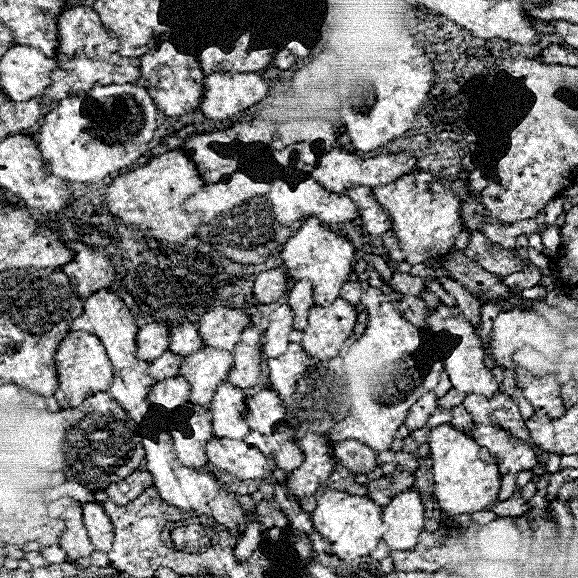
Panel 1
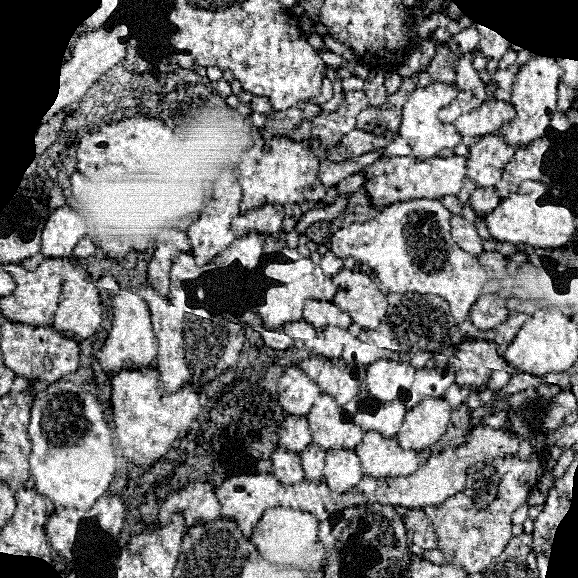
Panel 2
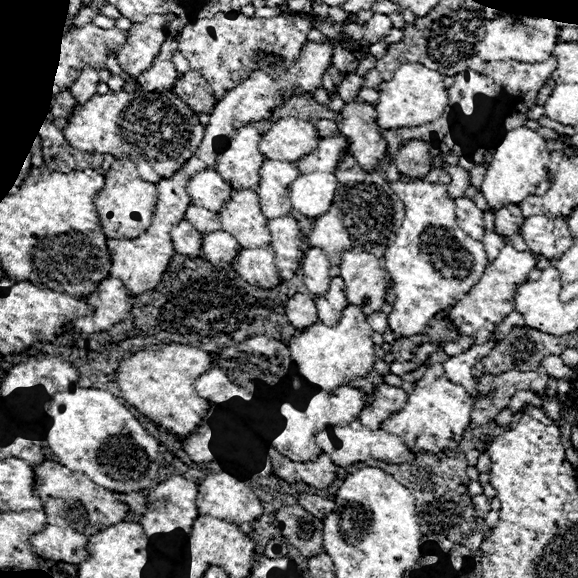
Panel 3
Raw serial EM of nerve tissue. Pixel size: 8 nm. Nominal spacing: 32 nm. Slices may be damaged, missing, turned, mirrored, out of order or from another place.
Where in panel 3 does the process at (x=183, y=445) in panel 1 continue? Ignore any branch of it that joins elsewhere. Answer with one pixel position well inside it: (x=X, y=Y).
(x=239, y=162)

